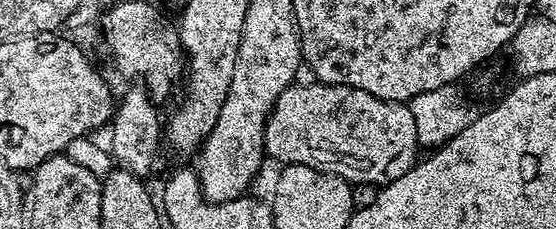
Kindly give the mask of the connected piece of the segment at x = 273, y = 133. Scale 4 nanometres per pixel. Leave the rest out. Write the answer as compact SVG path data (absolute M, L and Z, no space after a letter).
M297 82L290 85L276 98L274 110L270 113L266 123L266 156L269 159L279 160L279 165L299 164L304 167L312 167L316 171L327 172L330 175L336 175L347 180L351 185L355 184L373 184L375 186L385 186L391 184L400 174L408 174L408 170L414 167L420 156L420 145L416 138L416 122L412 119L412 112L406 102L397 100L381 100L372 94L368 94L359 88L349 88L343 84L313 84L312 86L300 86Z

